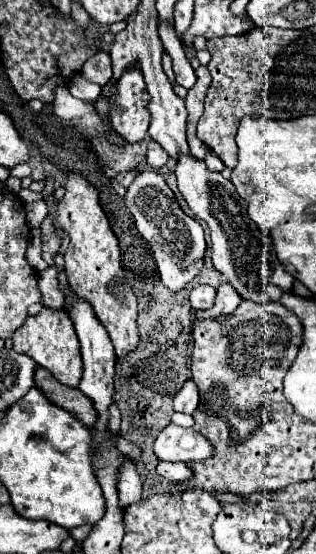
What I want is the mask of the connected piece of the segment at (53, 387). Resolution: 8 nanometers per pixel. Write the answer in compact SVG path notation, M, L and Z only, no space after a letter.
M40 366L36 368L34 384L46 394L50 402L76 414L86 426L94 426L98 422L98 412L94 410L94 402L90 402L90 398L86 398L86 394L82 394L78 388L64 386L56 378L52 378L52 374L46 368Z

